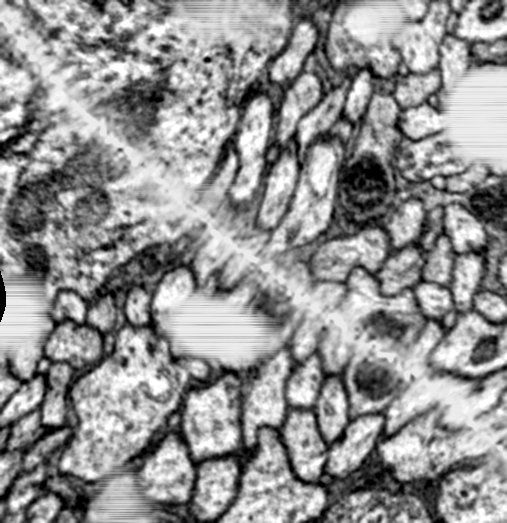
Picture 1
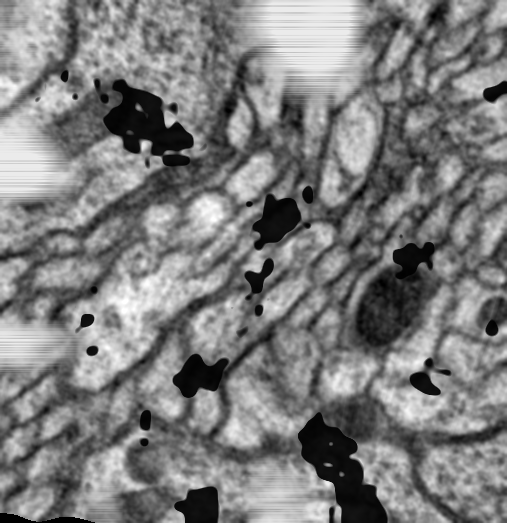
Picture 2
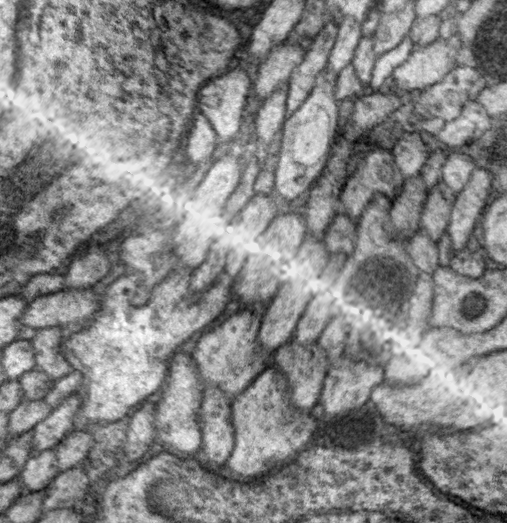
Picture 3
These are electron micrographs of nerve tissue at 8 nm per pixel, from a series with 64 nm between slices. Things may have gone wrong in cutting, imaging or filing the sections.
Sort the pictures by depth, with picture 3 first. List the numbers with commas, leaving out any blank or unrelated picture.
3, 2, 1

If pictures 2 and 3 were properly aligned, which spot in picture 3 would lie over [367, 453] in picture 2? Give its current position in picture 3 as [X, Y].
[363, 462]

